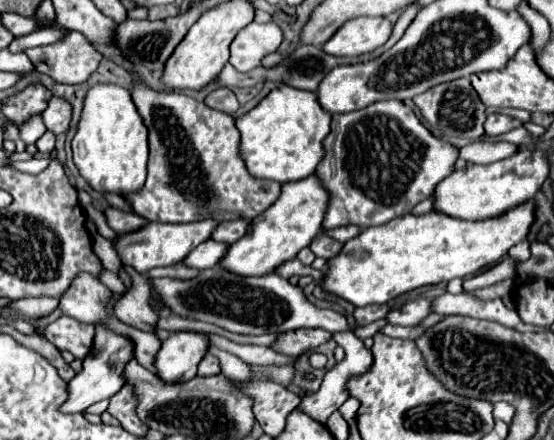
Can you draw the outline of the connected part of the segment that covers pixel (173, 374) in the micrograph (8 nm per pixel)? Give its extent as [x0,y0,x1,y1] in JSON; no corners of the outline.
[154,331,208,383]

